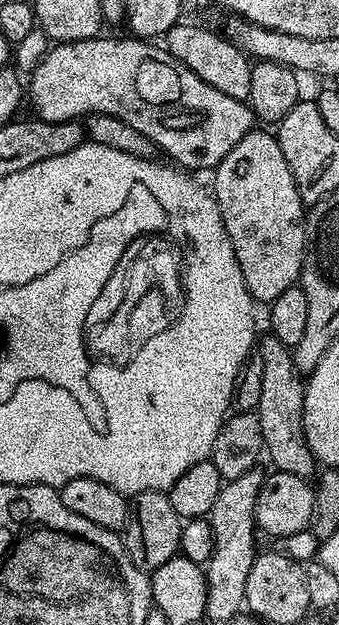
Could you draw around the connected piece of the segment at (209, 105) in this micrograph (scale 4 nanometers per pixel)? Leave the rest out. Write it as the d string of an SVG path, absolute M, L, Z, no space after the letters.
M145 38L105 39L50 47L27 80L27 100L37 111L36 119L67 122L95 112L114 116L147 134L154 149L162 148L174 165L185 170L216 168L239 138L254 131L255 117L246 101L219 94L164 47L156 48Z

